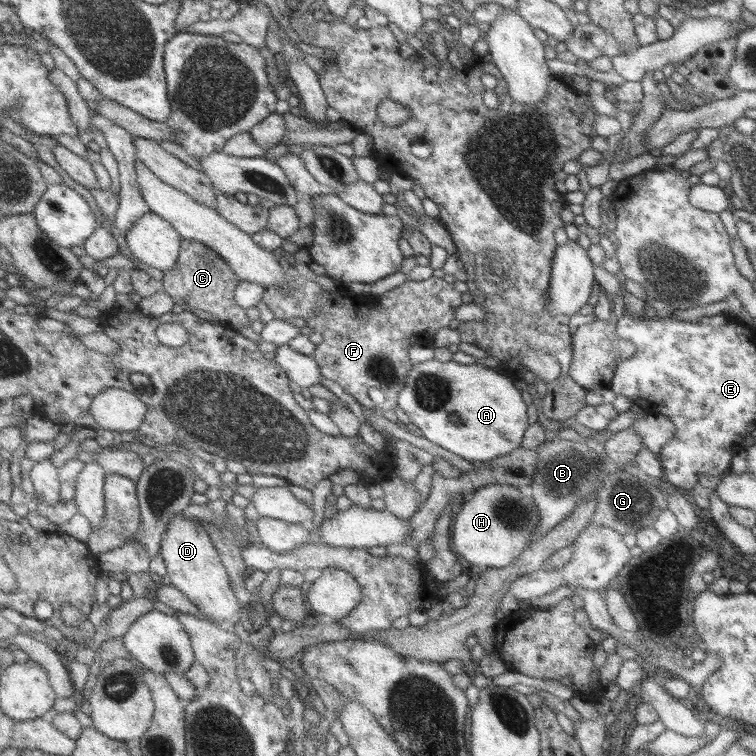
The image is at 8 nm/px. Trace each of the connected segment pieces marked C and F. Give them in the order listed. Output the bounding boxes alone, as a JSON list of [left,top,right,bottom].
[[163,239,253,329],[263,257,462,413]]

